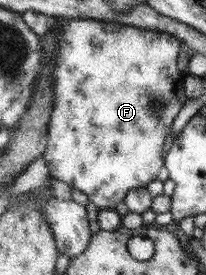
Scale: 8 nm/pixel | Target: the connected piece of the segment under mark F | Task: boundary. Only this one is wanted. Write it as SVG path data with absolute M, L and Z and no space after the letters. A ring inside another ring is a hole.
M56 19L51 32L55 32L57 37L57 50L55 50L55 60L51 62L51 87L53 87L52 112L48 121L47 146L43 151L42 159L47 165L48 175L53 179L58 179L67 183L72 189L81 191L86 195L88 201L100 209L113 209L117 203L124 201L125 194L130 189L145 188L149 181L156 178L157 172L163 166L163 139L170 132L171 121L182 106L185 97L180 90L181 77L176 66L179 51L179 41L166 34L154 30L143 30L133 28L115 22L103 22L92 20L67 20ZM152 105L158 109L152 110Z

